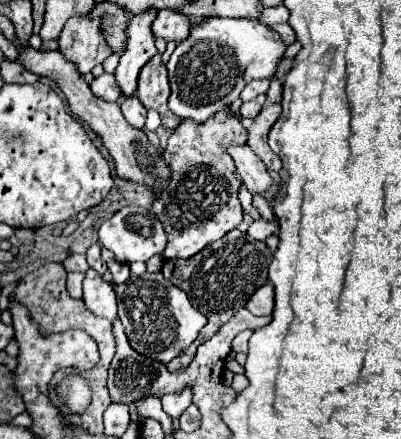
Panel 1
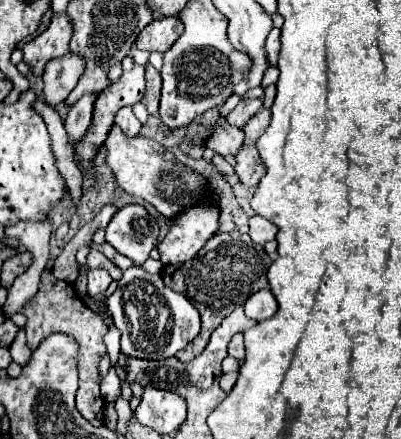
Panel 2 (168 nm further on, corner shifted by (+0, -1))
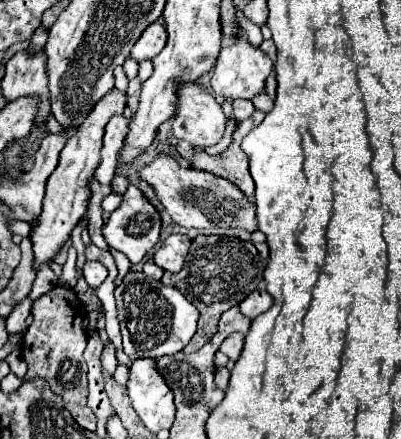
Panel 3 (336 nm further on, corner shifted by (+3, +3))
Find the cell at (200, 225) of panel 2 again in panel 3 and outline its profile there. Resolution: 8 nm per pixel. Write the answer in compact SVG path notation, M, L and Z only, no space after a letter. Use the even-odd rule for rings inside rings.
M170 234L164 240L164 244L156 250L154 262L164 270L178 272L186 260L190 244L192 244L192 238L188 238L186 234Z

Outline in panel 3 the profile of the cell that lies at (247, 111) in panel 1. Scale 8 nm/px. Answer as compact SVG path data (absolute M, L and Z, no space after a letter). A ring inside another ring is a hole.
M244 98L234 100L234 118L236 118L238 122L246 120L252 112L254 112L254 104L252 104L252 100L244 100Z

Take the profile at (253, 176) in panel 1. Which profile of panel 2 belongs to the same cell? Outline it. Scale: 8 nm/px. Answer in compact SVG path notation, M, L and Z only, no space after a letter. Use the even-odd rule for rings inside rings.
M211 124L207 126L209 128L209 134L205 138L205 146L215 150L217 154L221 156L227 156L227 154L237 154L239 152L239 146L243 142L243 130L237 128L237 126L231 126L231 124Z

